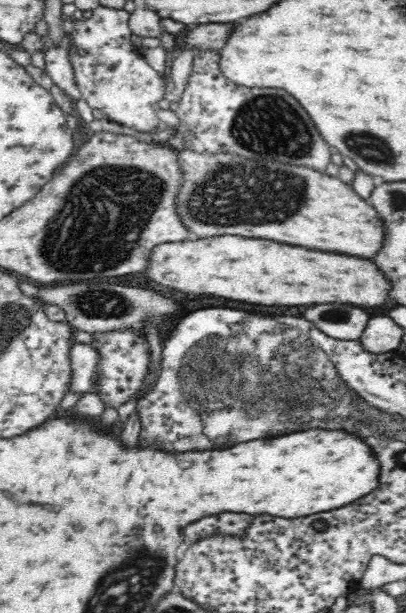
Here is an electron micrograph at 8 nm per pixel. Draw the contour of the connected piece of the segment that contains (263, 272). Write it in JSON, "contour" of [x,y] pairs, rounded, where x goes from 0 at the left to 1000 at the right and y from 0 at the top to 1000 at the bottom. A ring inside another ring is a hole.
{"contour":[[[586,383],[384,400],[374,409],[369,445],[384,445],[357,449],[369,458],[448,478],[527,481],[655,501],[734,501],[783,494],[867,494],[887,501],[931,501],[956,488],[961,475],[961,462],[906,423],[793,413]]]}

